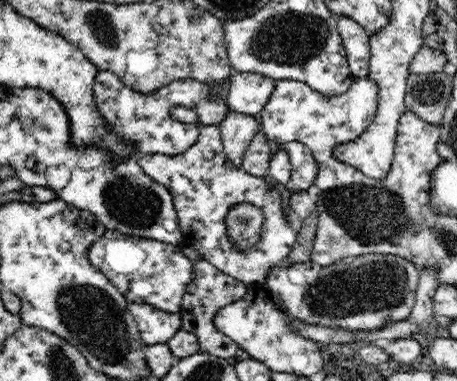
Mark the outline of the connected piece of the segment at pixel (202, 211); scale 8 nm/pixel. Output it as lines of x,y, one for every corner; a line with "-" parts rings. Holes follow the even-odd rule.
202,125
199,130
198,140
182,154
145,154
137,162
151,179
170,191
184,244
197,250
203,260
246,285
265,284
270,269
291,253
298,232
283,212
279,191
263,178
249,175
229,162
223,152
220,127
-
238,203
260,207
264,215
256,245
247,247
245,251
236,249
226,236
226,215
230,207

